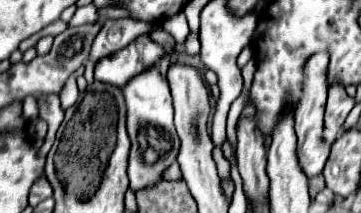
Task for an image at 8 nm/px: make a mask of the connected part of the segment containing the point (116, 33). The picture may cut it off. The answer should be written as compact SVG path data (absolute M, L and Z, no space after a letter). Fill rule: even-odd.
M107 19L97 33L91 49L91 61L87 63L84 77L91 84L94 81L95 63L101 57L107 57L123 47L127 47L131 41L135 41L141 35L149 35L155 29L155 23L145 23L145 21L135 21L135 19Z

